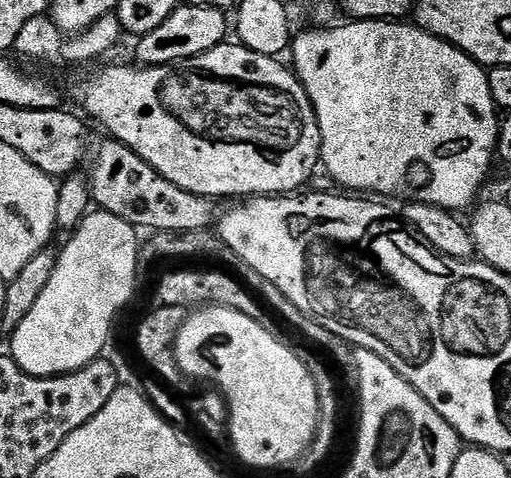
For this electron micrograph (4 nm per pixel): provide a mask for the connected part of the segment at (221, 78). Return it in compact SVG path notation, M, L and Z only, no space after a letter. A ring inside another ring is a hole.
M225 42L219 44L214 50L198 54L189 60L179 60L176 64L167 64L166 66L154 66L145 68L143 66L131 66L120 64L117 68L104 68L101 72L93 74L89 80L84 80L76 88L76 100L108 131L107 135L113 140L120 141L138 158L142 158L162 178L174 182L182 190L190 194L198 194L209 198L216 196L240 196L236 198L259 198L261 196L282 196L285 194L296 194L301 191L300 188L312 175L316 168L321 167L320 159L320 131L316 121L316 111L306 94L306 90L300 84L300 79L296 77L295 71L287 63L281 62L275 56L258 54L250 50L245 44L239 42Z

